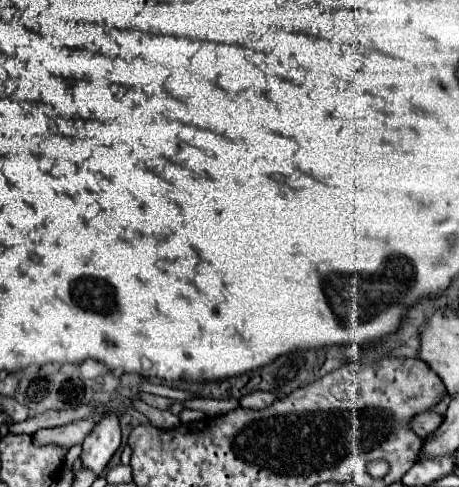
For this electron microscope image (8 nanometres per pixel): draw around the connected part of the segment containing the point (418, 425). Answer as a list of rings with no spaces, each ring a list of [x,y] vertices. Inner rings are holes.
[[[435,411],[421,413],[421,415],[417,415],[417,417],[413,419],[413,431],[415,431],[421,439],[425,439],[425,437],[433,435],[433,433],[439,429],[441,421],[443,421],[443,417],[437,415]]]

